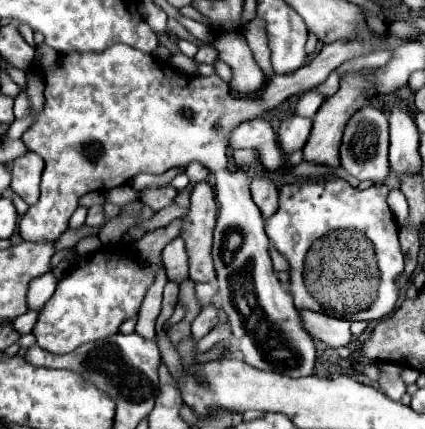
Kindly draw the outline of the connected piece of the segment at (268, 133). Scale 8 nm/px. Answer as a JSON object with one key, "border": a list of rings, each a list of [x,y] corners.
{"border":[[[251,119],[237,125],[229,135],[229,149],[259,149],[259,159],[267,169],[283,165],[283,153],[277,151],[275,133],[265,119]]]}

